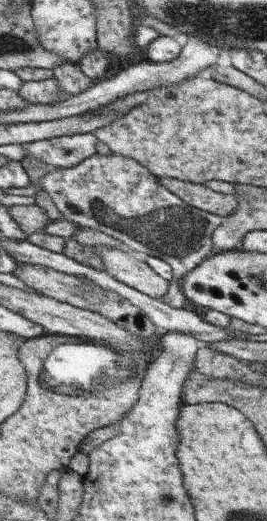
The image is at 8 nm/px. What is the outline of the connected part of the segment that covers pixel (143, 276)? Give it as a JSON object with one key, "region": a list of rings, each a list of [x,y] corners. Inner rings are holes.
{"region":[[[96,247],[106,273],[115,281],[134,288],[139,293],[161,299],[167,292],[167,281],[144,261],[133,259],[129,253],[116,248]]]}

